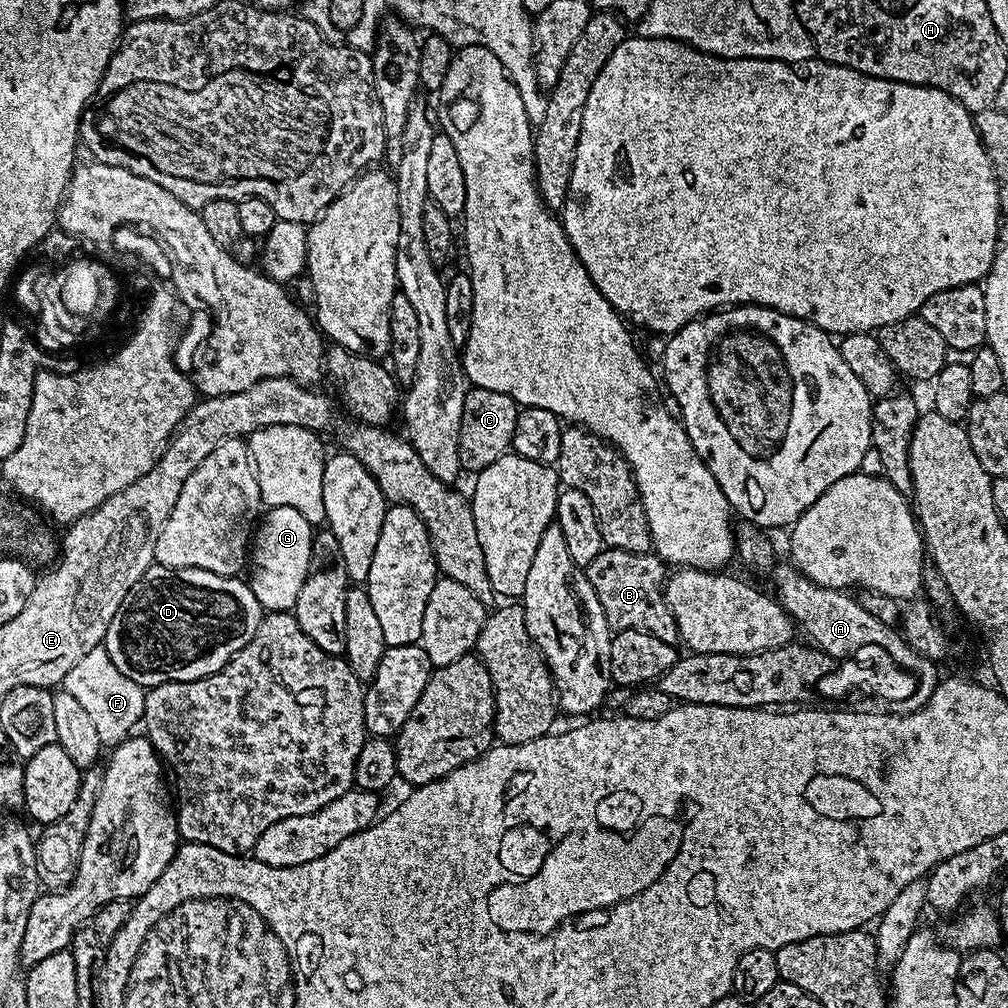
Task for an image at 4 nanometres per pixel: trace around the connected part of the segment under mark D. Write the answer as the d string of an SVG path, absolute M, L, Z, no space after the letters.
M153 563L152 567L146 570L142 579L130 590L130 594L126 594L122 606L118 606L118 614L114 614L114 622L110 622L102 646L106 650L106 654L110 654L110 662L114 662L114 666L118 666L118 670L122 670L122 674L126 674L126 678L130 678L130 682L147 690L171 680L206 678L210 674L222 670L222 666L226 662L230 662L230 658L234 654L238 654L238 650L242 650L242 646L246 646L246 642L250 642L250 638L254 638L260 625L261 615L262 609L258 598L254 598L252 588L243 579L235 576L219 576L210 570L198 570L197 568L163 568L162 565Z

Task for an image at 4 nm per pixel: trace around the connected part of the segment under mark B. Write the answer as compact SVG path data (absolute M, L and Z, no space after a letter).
M604 547L598 558L588 564L586 575L590 586L594 586L594 594L598 594L598 602L602 602L602 614L606 614L613 633L642 630L667 644L680 644L678 626L664 597L666 565L659 556L652 552L630 554L630 550Z

